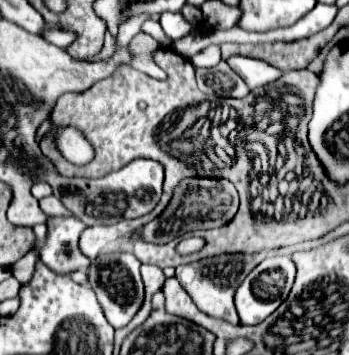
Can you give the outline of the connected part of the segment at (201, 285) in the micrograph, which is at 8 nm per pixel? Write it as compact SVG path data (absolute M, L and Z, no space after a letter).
M266 252L258 254L220 254L214 258L206 258L200 262L180 265L175 268L175 277L182 288L190 294L194 304L208 316L222 318L230 324L240 324L236 308L234 308L234 292L242 284L242 280L266 258Z

